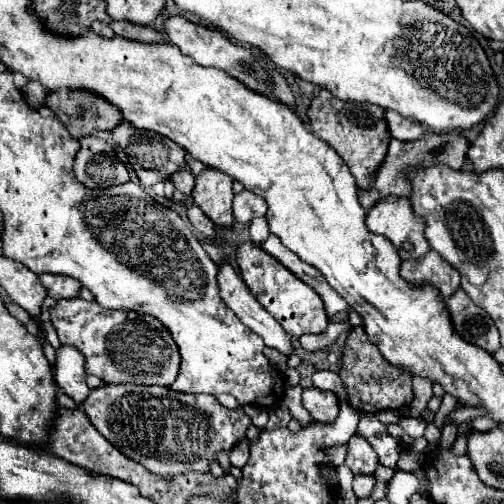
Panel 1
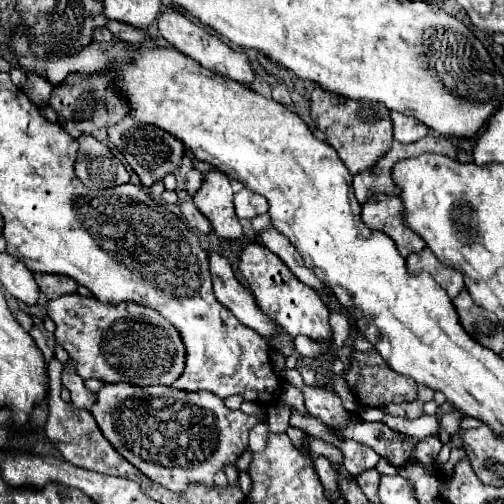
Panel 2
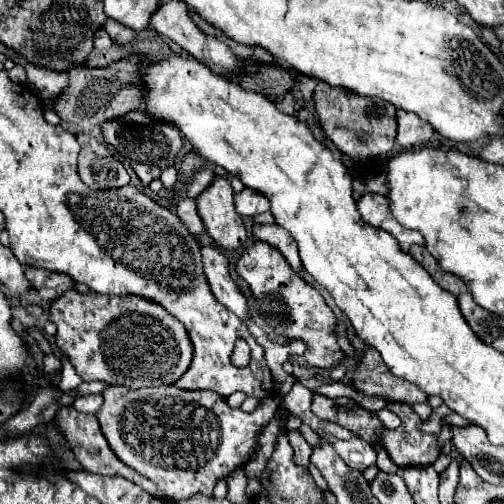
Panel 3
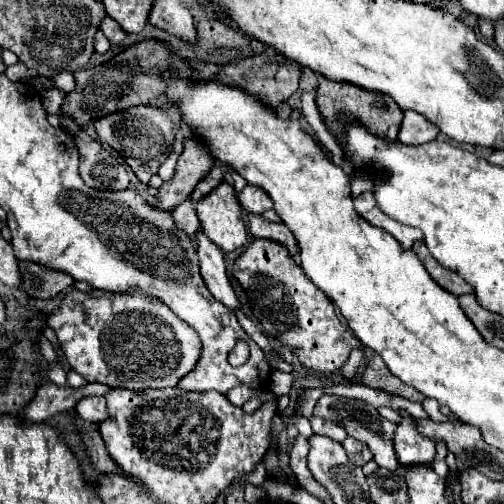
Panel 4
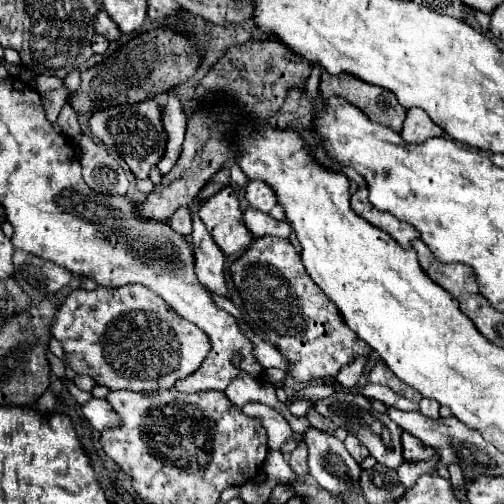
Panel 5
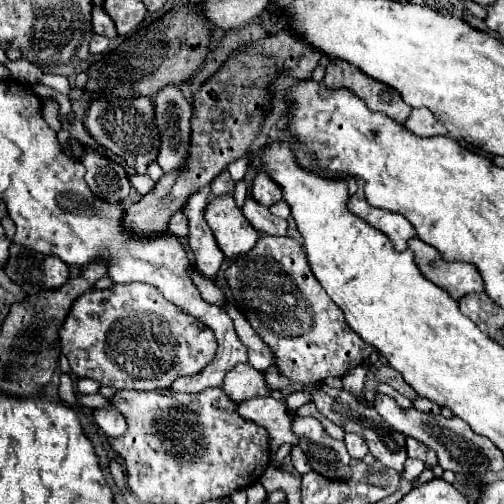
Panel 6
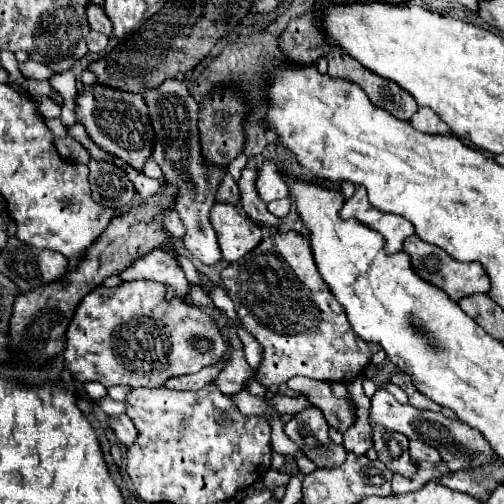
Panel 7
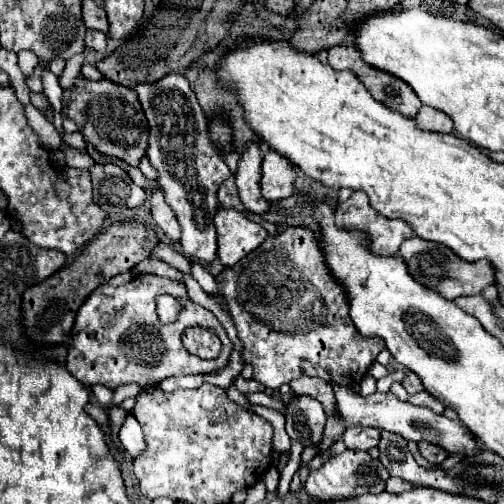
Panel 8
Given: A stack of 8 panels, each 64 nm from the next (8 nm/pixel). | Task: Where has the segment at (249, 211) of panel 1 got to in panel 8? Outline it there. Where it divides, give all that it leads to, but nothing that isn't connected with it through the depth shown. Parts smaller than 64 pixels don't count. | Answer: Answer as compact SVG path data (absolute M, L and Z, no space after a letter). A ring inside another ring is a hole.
M268 150L262 162L262 180L260 180L262 196L268 202L284 200L294 194L294 182L296 182L296 166L278 152Z

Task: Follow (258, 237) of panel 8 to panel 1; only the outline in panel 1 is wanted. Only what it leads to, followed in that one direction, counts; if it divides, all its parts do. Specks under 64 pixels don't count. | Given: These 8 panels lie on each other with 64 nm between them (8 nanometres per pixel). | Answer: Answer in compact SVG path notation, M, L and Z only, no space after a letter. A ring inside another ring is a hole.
M208 168L196 176L192 200L220 228L230 228L234 224L232 198L232 178L228 174Z

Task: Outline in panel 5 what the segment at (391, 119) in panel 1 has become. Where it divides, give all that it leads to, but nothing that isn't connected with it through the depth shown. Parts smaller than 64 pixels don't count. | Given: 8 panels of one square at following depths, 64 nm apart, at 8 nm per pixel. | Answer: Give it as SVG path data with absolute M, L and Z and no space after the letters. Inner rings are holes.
M412 108L406 112L402 126L402 136L408 142L424 142L434 136L442 136L444 130L432 122L432 118L422 108Z

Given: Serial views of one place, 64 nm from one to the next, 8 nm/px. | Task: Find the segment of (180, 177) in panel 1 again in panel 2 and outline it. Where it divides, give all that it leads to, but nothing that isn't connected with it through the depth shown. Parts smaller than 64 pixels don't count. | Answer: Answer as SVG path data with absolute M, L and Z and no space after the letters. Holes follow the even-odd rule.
M192 168L192 170L186 174L186 192L188 192L190 196L194 196L194 194L196 194L196 190L200 188L202 180L204 180L204 172L202 172L202 170Z

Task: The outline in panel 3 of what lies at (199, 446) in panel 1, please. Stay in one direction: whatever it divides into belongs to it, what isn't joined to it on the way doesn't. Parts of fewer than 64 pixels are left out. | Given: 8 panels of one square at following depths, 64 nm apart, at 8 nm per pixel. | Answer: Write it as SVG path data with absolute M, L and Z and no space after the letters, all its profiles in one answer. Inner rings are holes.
M106 386L106 390L102 392L102 396L104 396L104 406L102 406L102 410L96 414L96 418L98 418L100 426L102 426L102 434L104 434L104 438L108 440L112 452L114 452L124 464L128 464L130 468L134 468L136 472L140 472L142 476L146 476L148 480L152 480L152 482L158 486L158 490L162 492L164 498L176 500L176 502L188 500L188 498L192 498L192 496L196 496L196 494L212 496L212 492L214 492L214 488L216 488L216 484L218 484L220 480L226 480L234 470L238 470L238 468L242 468L246 462L250 462L252 456L254 456L254 452L256 452L256 448L258 448L258 436L260 436L260 432L262 432L264 426L272 420L274 412L276 412L276 408L278 408L278 404L280 404L280 400L282 400L282 396L272 394L268 400L262 400L260 406L258 406L252 414L246 414L246 412L240 410L240 408L228 406L228 402L226 402L220 394L216 394L216 392L212 392L212 390L188 392L188 390L180 390L180 388L176 388L176 386L160 386L160 388L130 390L130 388L124 388L124 386Z

